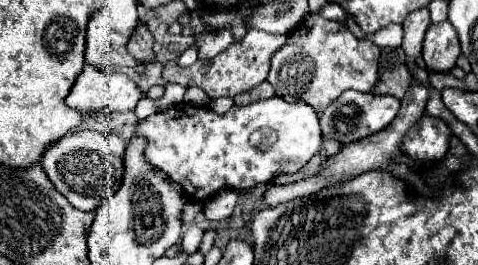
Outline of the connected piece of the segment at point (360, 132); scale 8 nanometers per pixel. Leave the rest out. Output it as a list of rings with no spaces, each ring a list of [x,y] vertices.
[[[348,90],[340,94],[340,100],[334,100],[320,116],[320,126],[322,134],[326,138],[332,138],[336,142],[348,144],[354,140],[360,140],[364,136],[370,136],[382,128],[386,128],[394,118],[396,112],[400,110],[400,100],[396,96],[388,94],[372,94],[372,92],[356,92]]]

